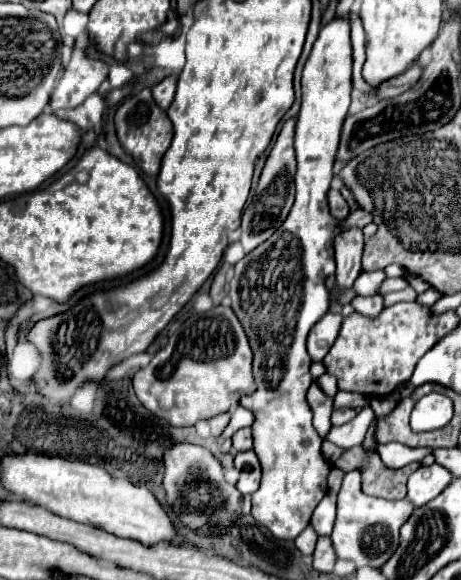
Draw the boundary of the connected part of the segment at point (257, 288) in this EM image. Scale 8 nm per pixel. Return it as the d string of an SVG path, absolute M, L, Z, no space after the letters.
M333 17L329 23L325 23L319 31L317 41L313 43L311 55L303 67L301 77L301 109L297 115L295 125L295 159L297 159L297 171L295 171L295 203L281 225L277 233L265 245L259 245L253 249L253 253L247 253L237 265L235 275L229 283L229 297L231 307L235 315L239 317L251 349L253 349L253 375L257 383L257 391L253 395L247 395L241 399L241 405L249 409L255 415L255 421L251 425L253 433L253 451L259 457L259 463L263 467L261 487L253 493L253 511L251 515L265 525L275 537L279 539L295 539L311 521L311 515L319 501L327 493L327 475L331 471L331 463L321 453L321 437L311 425L311 407L307 403L307 389L311 385L311 357L307 353L307 335L311 327L329 311L331 293L325 285L325 279L335 275L335 251L333 251L333 237L339 219L335 219L329 213L327 205L327 191L331 187L333 179L333 163L335 153L341 137L341 125L345 121L349 101L351 101L351 69L353 69L353 57L351 57L351 27L349 17Z

